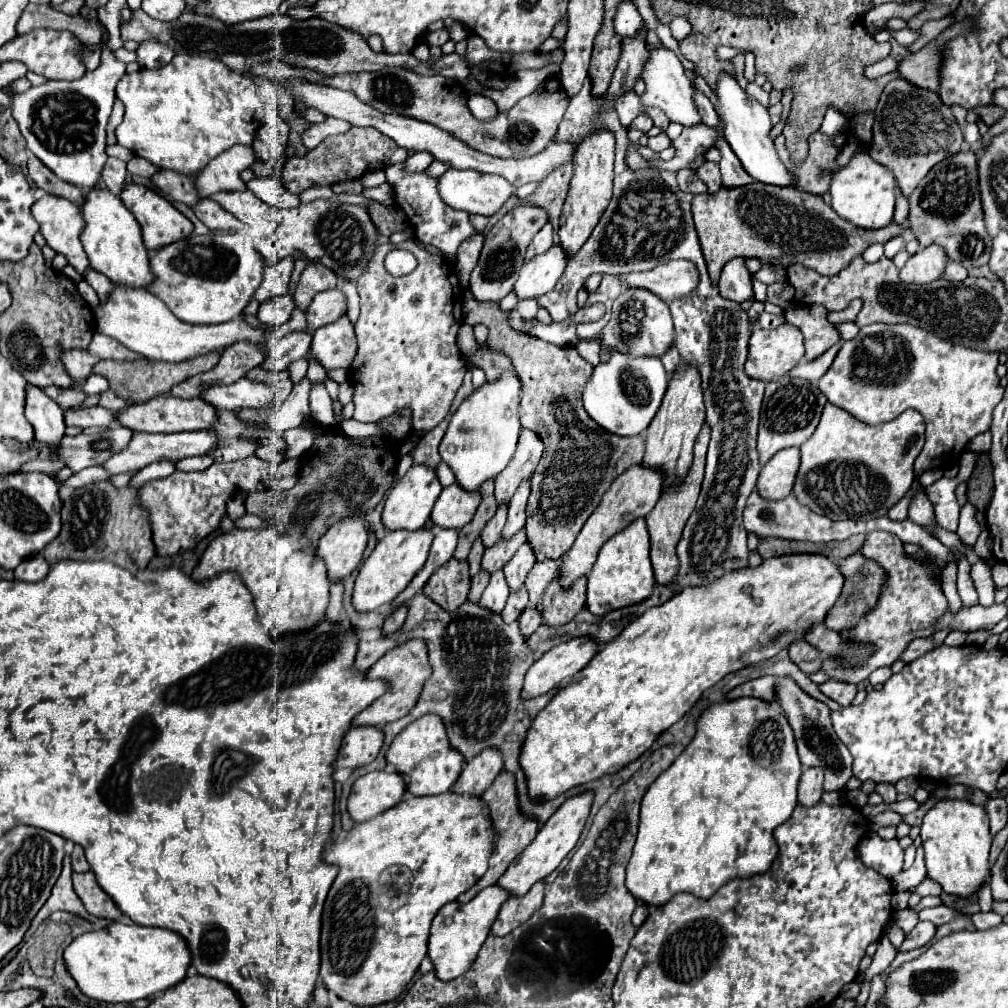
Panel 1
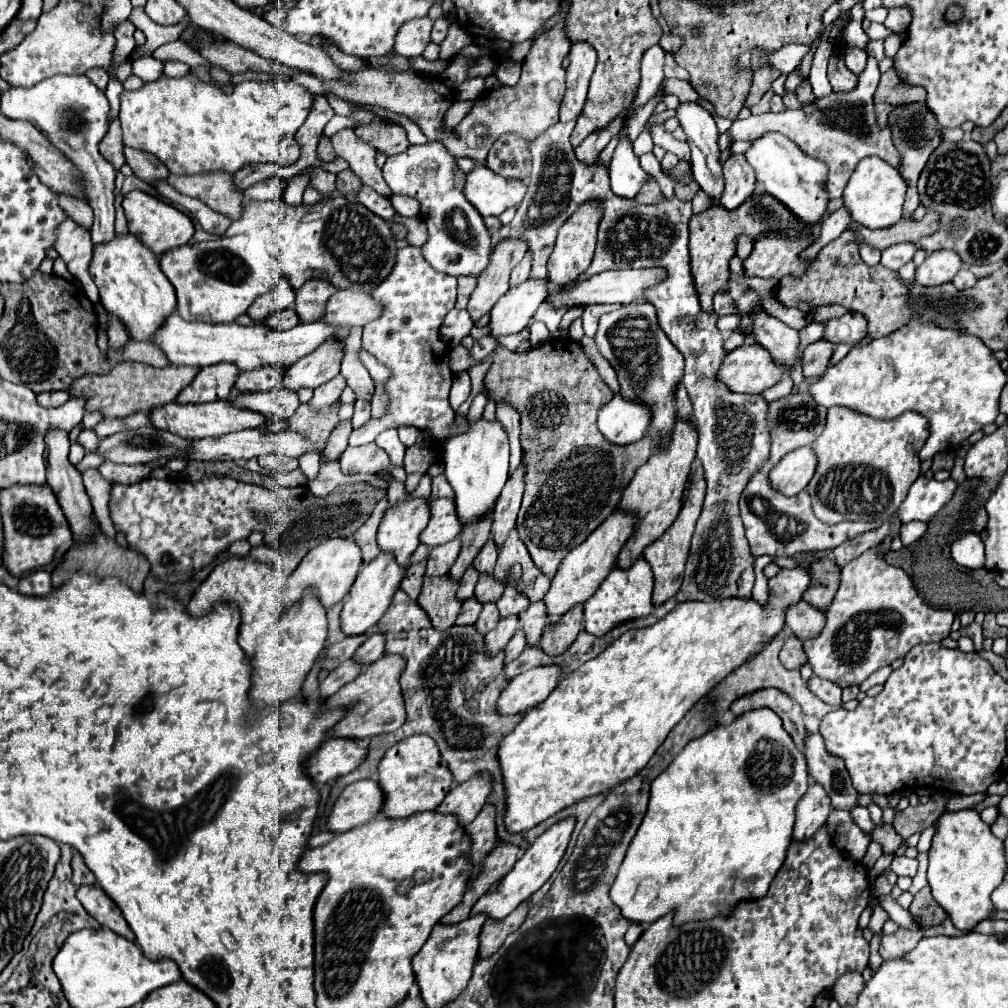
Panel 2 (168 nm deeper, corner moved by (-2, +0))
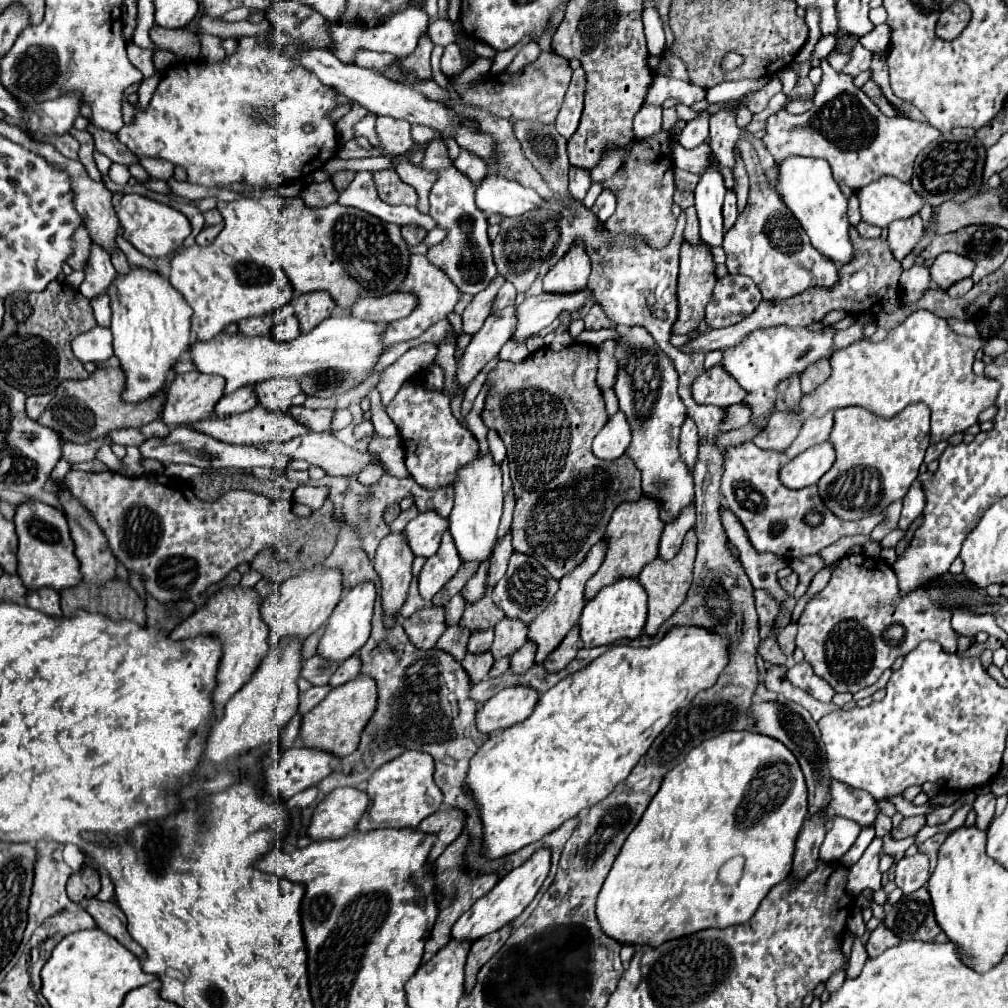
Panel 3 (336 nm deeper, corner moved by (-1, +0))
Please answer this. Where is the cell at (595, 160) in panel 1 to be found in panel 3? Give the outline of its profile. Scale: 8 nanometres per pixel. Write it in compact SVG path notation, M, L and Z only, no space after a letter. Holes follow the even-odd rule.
M573 244L569 252L559 260L543 278L545 292L577 292L587 286L591 272L591 260L583 244Z

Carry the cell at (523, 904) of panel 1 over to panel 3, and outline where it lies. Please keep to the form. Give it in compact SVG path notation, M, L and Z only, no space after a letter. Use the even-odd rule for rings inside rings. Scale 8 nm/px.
M505 924L497 932L491 932L471 944L467 964L465 964L465 990L467 992L475 986L475 978L481 966L505 944L505 940L511 936L511 930L513 930L513 924Z

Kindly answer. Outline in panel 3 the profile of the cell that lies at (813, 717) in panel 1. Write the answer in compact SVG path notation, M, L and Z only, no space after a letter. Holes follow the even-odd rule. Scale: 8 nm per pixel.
M831 780L829 784L829 804L831 814L855 820L859 826L873 824L879 814L877 802L863 790L847 788L847 784L839 784L839 780Z

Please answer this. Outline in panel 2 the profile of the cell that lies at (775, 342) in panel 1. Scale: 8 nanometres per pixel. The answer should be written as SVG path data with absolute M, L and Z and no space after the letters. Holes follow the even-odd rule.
M742 344L726 354L716 372L716 380L736 394L762 394L784 378L780 368L772 368L772 358L760 344Z

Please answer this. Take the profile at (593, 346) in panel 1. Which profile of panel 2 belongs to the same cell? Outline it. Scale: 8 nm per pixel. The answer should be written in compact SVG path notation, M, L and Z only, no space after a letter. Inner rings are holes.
M598 348L594 350L594 356L590 356L590 360L592 360L592 364L596 366L596 370L600 372L600 376L602 376L602 380L610 386L610 390L616 394L620 388L618 388L618 380L616 380L616 372L614 372L614 368L602 358L602 354L598 352Z

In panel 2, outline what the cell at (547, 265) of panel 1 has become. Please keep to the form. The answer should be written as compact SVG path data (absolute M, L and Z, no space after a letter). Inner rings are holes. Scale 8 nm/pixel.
M526 280L524 284L508 290L490 312L490 336L500 338L516 334L526 328L536 308L548 296L548 280Z

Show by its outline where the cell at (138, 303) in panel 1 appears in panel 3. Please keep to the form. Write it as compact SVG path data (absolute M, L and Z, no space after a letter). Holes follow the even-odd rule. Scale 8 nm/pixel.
M335 314L315 326L311 332L299 334L289 342L279 342L269 334L245 338L241 332L221 332L211 340L195 340L189 348L189 356L199 372L219 374L229 380L229 392L225 394L231 394L247 384L259 384L269 378L293 376L301 382L301 388L307 396L329 398L353 388L357 382L367 378L367 372L383 352L383 328L383 324L365 322L349 314Z

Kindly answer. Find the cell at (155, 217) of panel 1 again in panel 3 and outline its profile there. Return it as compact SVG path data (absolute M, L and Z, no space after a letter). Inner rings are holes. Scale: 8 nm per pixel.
M125 194L117 210L117 216L125 230L123 234L125 240L131 242L139 252L143 252L149 258L161 258L161 256L173 254L175 250L181 248L183 240L191 234L191 224L179 210L139 194Z

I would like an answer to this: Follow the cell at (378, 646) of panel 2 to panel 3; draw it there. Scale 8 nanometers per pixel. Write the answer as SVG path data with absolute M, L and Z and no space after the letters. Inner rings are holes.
M353 654L351 658L347 658L347 660L339 666L339 670L333 674L333 678L331 678L329 684L331 684L331 686L341 686L341 684L357 678L359 674L361 674L361 660L359 660L359 654Z

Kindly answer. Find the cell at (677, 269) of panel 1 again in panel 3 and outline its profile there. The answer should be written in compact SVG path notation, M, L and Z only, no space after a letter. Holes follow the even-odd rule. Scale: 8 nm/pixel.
M583 288L581 292L569 292L569 294L551 294L541 292L539 296L527 298L523 304L517 306L517 332L515 340L525 340L531 334L541 332L545 326L549 326L561 312L577 312L585 306L585 302L591 300L591 290Z

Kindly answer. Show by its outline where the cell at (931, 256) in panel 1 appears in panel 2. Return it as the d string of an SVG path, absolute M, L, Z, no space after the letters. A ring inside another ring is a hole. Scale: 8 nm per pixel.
M940 250L926 256L924 264L916 270L916 282L922 286L938 286L950 282L962 268L962 260L952 250Z

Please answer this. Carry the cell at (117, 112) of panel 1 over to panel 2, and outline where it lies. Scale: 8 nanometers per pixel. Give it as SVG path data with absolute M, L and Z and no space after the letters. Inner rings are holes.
M114 120L108 128L108 134L102 138L100 142L100 154L114 166L116 172L120 172L122 164L124 164L124 154L122 154L122 132L120 132L120 122Z

